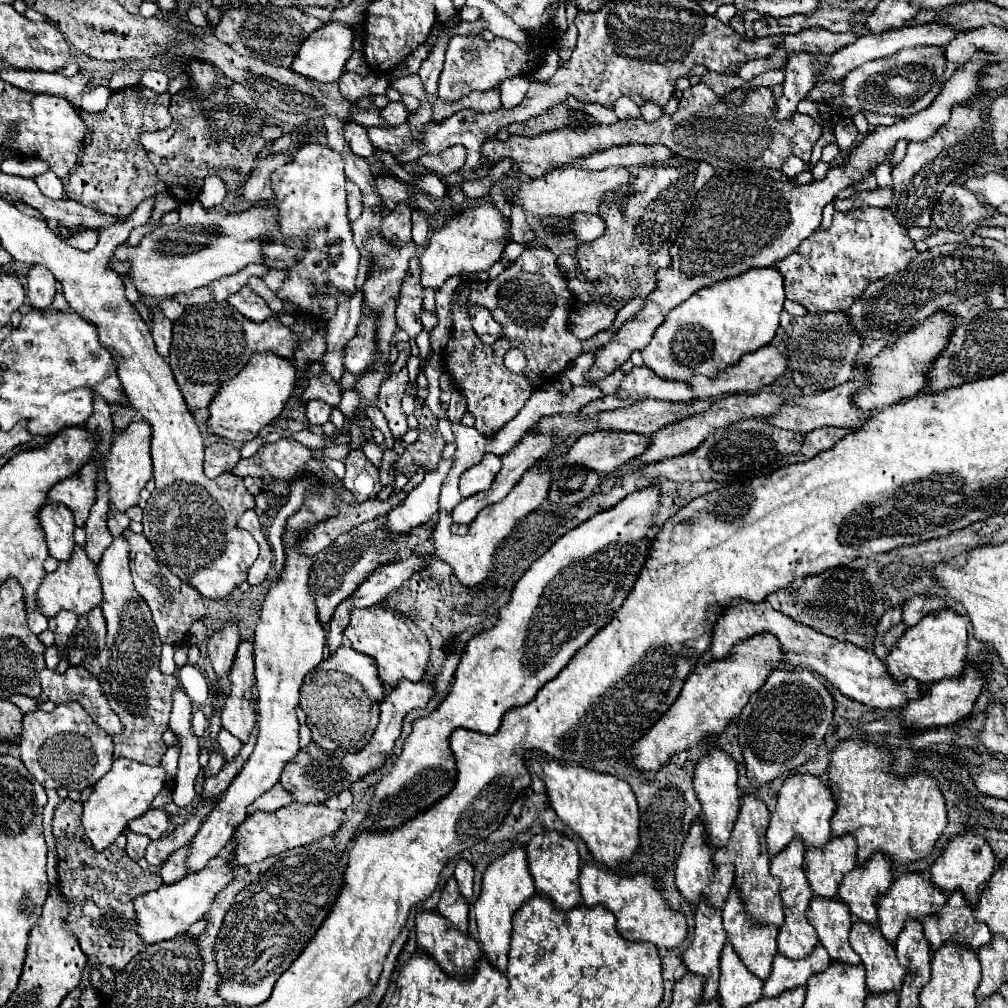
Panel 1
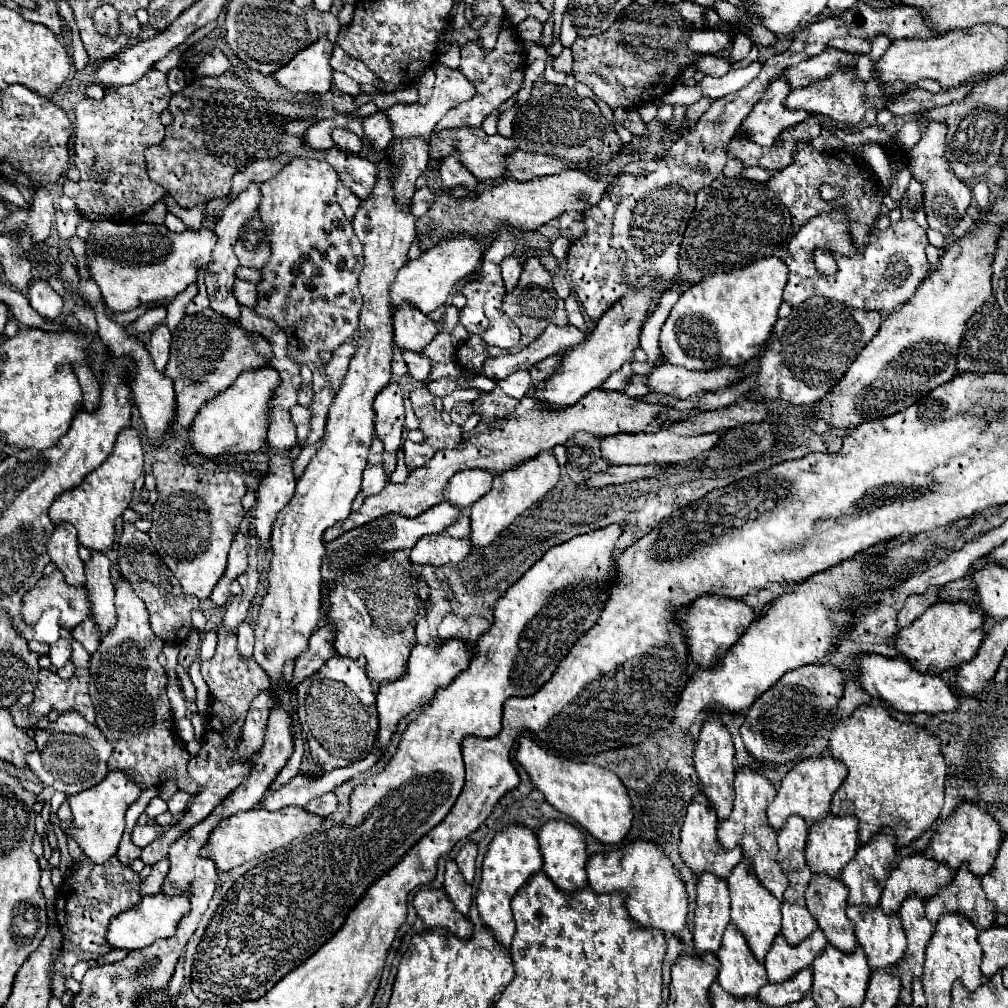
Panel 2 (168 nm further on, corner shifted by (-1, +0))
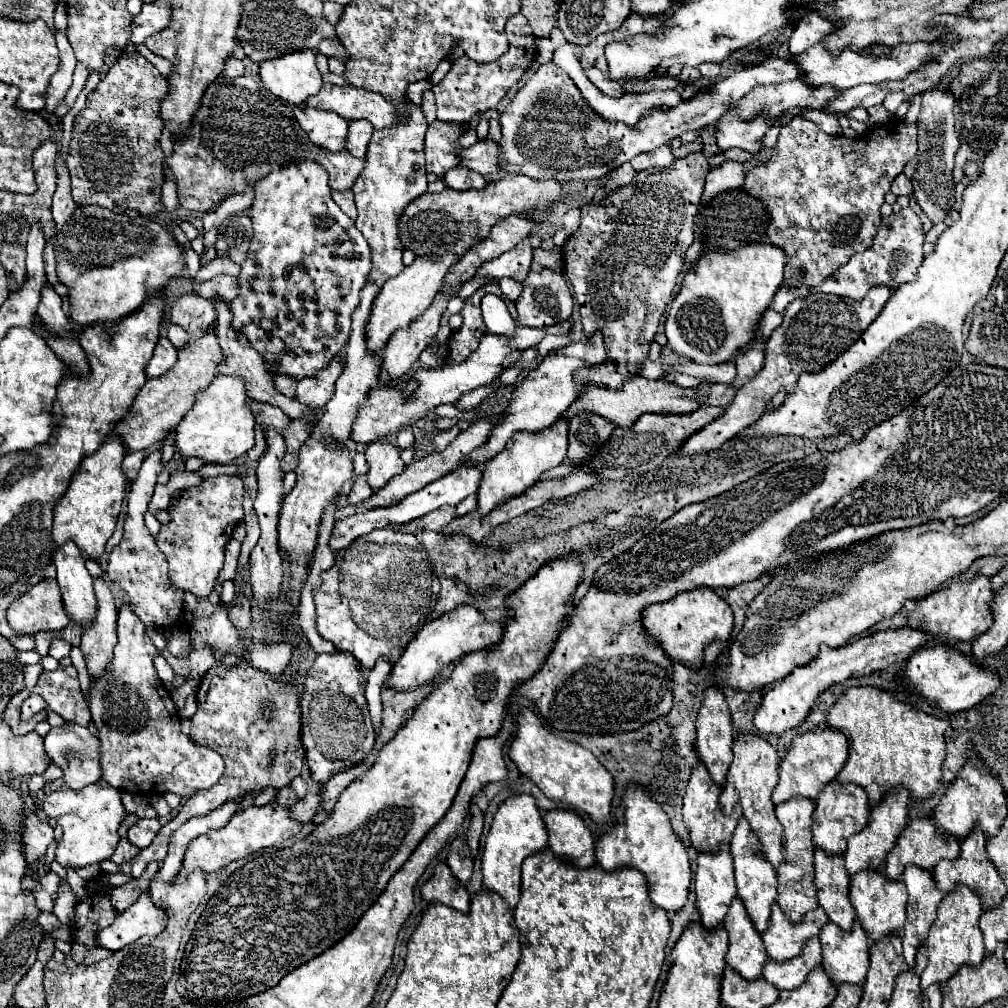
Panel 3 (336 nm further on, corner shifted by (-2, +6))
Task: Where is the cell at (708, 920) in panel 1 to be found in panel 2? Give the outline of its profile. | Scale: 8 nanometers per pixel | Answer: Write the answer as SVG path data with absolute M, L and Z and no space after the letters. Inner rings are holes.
M711 874L697 878L697 908L695 908L695 954L715 954L721 948L723 932L729 924L729 890L727 882Z

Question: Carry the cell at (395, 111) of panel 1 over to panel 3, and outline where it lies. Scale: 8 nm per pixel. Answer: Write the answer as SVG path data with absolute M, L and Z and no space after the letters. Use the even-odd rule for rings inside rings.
M364 120L350 122L348 124L348 146L346 146L346 150L356 158L364 158L372 130L374 128L370 122L364 122Z

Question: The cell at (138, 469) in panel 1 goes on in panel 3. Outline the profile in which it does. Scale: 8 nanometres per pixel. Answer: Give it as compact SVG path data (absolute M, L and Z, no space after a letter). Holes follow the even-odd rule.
M118 438L114 442L102 444L94 454L86 456L64 496L54 506L54 528L52 538L56 546L64 546L72 540L86 558L98 560L104 554L104 546L116 528L116 518L122 512L122 502L126 496L128 482L122 472L122 460L126 456L126 448Z

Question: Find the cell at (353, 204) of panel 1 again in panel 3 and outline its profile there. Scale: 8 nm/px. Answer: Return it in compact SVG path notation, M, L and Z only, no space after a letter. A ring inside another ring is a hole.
M342 190L342 192L332 192L332 200L340 206L340 210L350 216L352 220L356 218L356 204L354 204L354 194L350 190Z

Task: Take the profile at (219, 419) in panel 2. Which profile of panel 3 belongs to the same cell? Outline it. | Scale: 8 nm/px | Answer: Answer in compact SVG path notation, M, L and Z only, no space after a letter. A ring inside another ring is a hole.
M216 376L208 390L196 394L192 410L174 430L176 448L184 458L196 456L206 464L232 464L254 446L254 416L246 404L246 388L240 376Z

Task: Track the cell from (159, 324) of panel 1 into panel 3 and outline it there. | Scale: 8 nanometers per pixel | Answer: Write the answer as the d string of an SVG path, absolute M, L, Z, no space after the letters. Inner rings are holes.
M160 338L160 342L156 344L156 350L154 350L154 356L150 358L144 372L148 378L158 378L160 374L168 372L174 362L176 362L176 348L170 344L168 338Z

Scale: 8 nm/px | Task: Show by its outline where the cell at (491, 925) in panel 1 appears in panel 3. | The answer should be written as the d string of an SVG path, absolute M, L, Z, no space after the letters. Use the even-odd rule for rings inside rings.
M516 794L506 798L494 816L482 854L482 874L484 874L486 890L500 894L510 904L510 908L514 908L520 898L522 860L528 854L534 854L546 846L548 846L548 832L540 818L536 798L532 798L530 794Z

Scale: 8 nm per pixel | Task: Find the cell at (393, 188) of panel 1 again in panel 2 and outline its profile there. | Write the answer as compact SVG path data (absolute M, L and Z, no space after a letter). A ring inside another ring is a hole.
M225 72L215 78L195 78L185 90L171 96L169 112L173 116L171 124L165 128L165 138L161 144L147 148L147 172L149 178L161 184L167 194L175 198L181 208L191 208L213 198L223 198L231 194L231 178L235 172L247 168L251 160L257 158L277 158L281 152L291 156L309 156L327 160L341 176L341 182L361 200L367 200L375 188L377 164L361 156L349 156L339 148L329 148L325 152L311 152L303 146L299 136L289 136L283 130L287 118L263 114L265 102L253 92L237 74Z

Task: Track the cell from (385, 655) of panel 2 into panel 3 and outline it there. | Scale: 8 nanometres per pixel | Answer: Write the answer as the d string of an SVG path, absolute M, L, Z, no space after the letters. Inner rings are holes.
M333 565L329 570L323 572L321 577L321 587L318 589L314 588L312 592L314 604L316 605L316 614L318 614L318 618L316 618L316 620L318 620L318 626L316 626L318 634L320 634L322 638L330 640L330 642L336 646L336 650L340 650L340 652L350 652L364 668L374 668L378 656L382 656L382 654L388 656L390 662L394 664L394 662L402 656L404 648L408 646L408 642L410 642L414 636L404 634L404 638L390 638L390 640L386 640L386 638L374 638L374 636L370 636L370 634L364 634L364 630L360 630L360 628L356 626L356 622L354 622L354 616L352 616L352 612L350 612L348 598L346 598L344 594L340 594L340 566Z

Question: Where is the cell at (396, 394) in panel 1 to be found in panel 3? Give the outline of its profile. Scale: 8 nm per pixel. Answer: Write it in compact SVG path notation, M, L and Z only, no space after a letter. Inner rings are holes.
M386 440L372 442L366 448L364 456L366 456L366 462L368 462L366 478L368 478L368 484L370 484L372 492L386 486L388 480L398 476L406 468L406 464L400 460L398 450L392 444L388 444Z

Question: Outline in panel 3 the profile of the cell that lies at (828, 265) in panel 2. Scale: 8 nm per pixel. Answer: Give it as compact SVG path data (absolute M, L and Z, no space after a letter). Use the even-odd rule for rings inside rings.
M800 116L780 130L778 144L770 160L748 170L742 188L762 200L770 218L766 230L768 240L786 252L786 286L818 286L834 274L836 268L848 264L854 254L872 246L872 238L882 222L880 206L884 204L884 194L890 190L890 182L916 156L916 148L916 124L906 124L902 120L890 120L888 124L874 126L856 140L830 136L816 128L814 122Z

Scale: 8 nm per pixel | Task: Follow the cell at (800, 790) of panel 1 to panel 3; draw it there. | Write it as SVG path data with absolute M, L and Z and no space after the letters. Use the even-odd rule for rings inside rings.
M814 728L792 740L790 750L780 762L780 782L772 792L772 802L780 804L792 796L818 798L820 790L838 776L848 760L848 742L844 732L832 728Z

